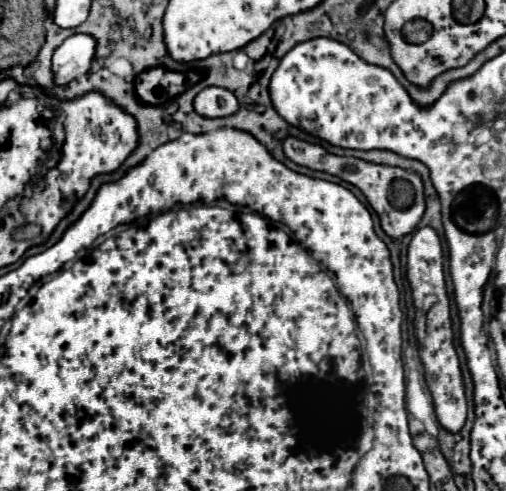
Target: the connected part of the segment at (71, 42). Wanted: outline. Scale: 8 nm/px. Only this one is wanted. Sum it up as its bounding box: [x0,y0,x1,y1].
[53,33,97,85]

